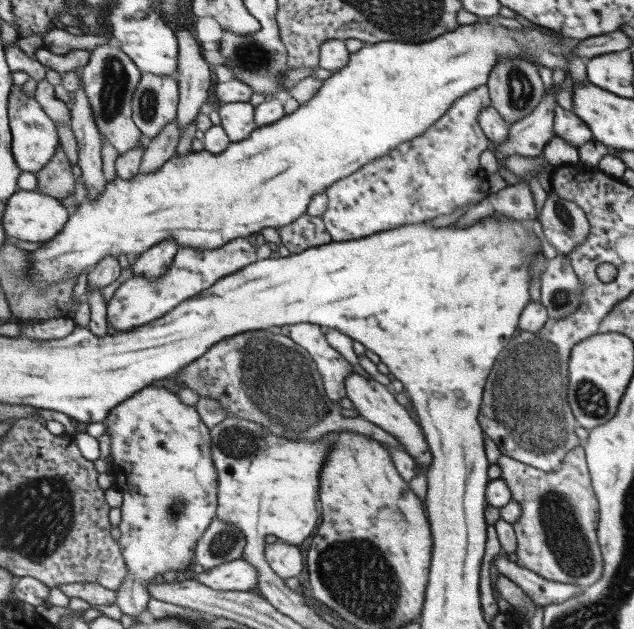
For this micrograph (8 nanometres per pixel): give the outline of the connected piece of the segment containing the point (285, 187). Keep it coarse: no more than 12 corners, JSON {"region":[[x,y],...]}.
{"region":[[461,25],[365,44],[225,152],[116,175],[30,252],[37,285],[174,238],[216,250],[423,136],[497,59],[574,41]]}

